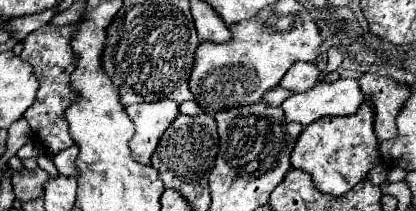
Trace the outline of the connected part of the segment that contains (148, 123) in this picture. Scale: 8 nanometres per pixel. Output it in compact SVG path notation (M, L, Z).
M172 100L130 104L126 106L126 112L136 126L134 138L130 140L132 154L138 162L150 164L150 156L156 150L160 136L178 116L178 104Z

